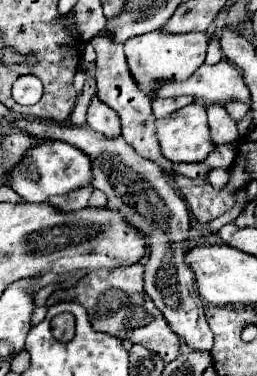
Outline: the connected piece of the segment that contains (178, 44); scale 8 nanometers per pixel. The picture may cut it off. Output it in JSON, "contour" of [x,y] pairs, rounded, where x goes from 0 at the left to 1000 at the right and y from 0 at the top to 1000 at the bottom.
{"contour":[[[584,85],[545,90],[521,101],[498,101],[482,112],[482,144],[498,154],[498,176],[545,234],[576,250],[591,239],[591,207],[732,207],[763,191],[770,176],[794,170],[802,154],[802,122],[809,96],[786,85],[739,85],[739,90],[638,90],[638,85]]]}

